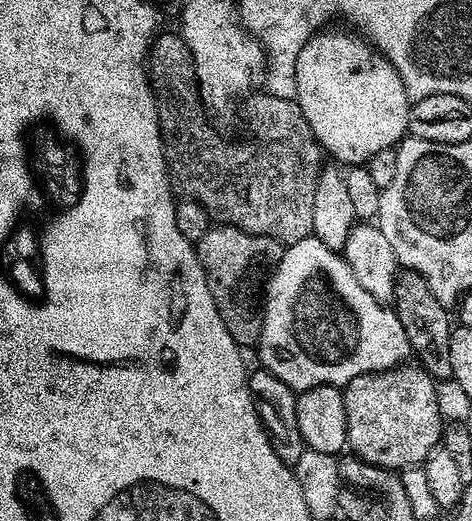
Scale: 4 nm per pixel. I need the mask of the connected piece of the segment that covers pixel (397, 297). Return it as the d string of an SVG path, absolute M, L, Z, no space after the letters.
M406 269L402 270L396 276L395 285L394 285L394 297L393 297L391 303L392 303L395 315L398 317L398 320L401 323L402 328L405 329L406 339L409 340L409 342L410 342L412 354L415 357L418 357L418 359L420 361L420 363L418 363L418 364L422 367L422 370L427 372L427 374L430 375L431 378L433 378L437 381L441 381L442 380L441 378L443 378L443 377L444 377L444 379L451 378L452 365L450 364L449 337L451 336L451 333L453 330L453 319L452 319L452 323L451 323L451 319L449 317L449 315L451 315L450 310L448 308L444 307L443 305L441 305L441 303L440 303L440 301L438 301L437 297L433 296L433 291L431 289L429 289L428 283L425 281L425 279L423 277L421 277L421 275L419 273L417 273L416 271L408 271Z

